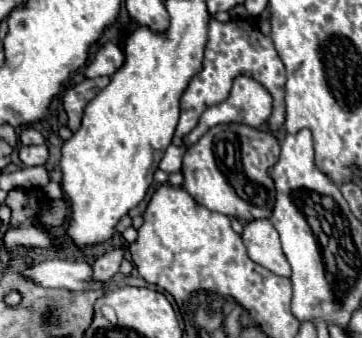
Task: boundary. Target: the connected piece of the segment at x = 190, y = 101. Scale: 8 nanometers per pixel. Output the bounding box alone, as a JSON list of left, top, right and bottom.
[175,18,285,136]

